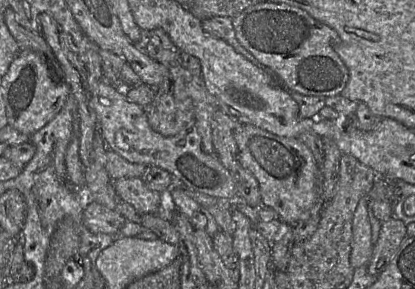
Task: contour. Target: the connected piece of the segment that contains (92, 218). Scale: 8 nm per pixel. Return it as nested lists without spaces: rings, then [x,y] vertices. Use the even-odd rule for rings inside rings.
[[[91,201],[83,211],[83,223],[95,234],[104,233],[118,235],[127,220],[117,211]]]

